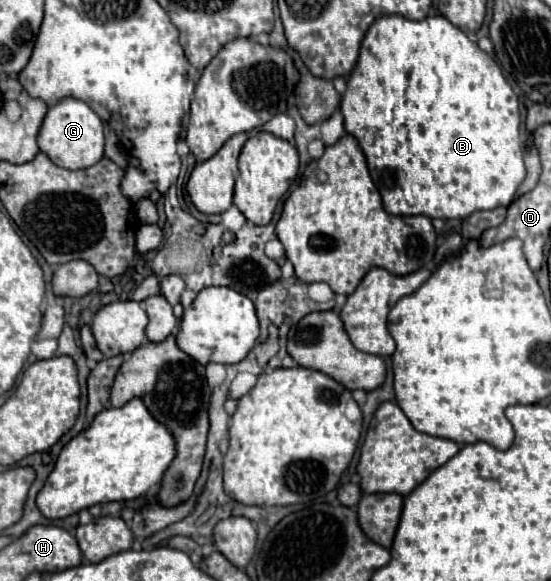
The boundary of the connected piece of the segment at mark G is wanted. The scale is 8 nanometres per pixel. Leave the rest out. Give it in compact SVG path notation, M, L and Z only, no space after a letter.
M63 99L47 111L37 141L39 149L55 165L65 169L85 169L103 159L103 121L87 103L79 99Z

